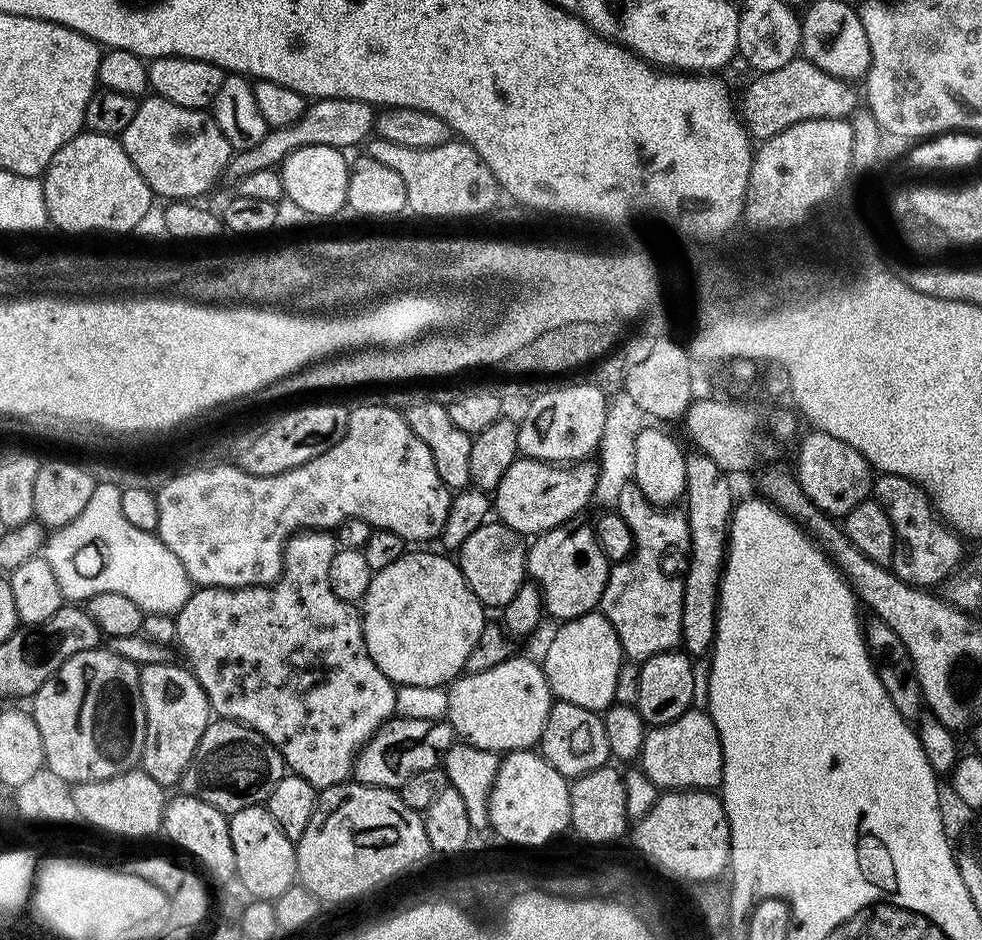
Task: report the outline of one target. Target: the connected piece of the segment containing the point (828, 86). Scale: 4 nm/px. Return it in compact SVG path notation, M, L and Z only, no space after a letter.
M803 58L791 60L786 62L786 66L778 66L778 70L762 72L751 78L753 80L744 88L744 97L741 100L739 97L738 115L744 121L749 136L760 142L804 120L848 120L856 103L862 100L861 93L860 96L856 93L855 83L834 78L834 74L818 70L818 66Z

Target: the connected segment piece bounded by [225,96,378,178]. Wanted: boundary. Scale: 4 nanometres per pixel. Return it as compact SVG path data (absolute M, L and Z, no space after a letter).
M326 96L316 98L305 107L302 118L294 122L291 128L273 128L258 142L258 146L237 151L228 167L227 177L239 178L246 174L254 174L254 170L276 168L284 163L284 159L294 150L302 146L330 146L341 150L349 150L355 144L363 145L373 135L376 126L377 109L365 100L355 100L345 96Z

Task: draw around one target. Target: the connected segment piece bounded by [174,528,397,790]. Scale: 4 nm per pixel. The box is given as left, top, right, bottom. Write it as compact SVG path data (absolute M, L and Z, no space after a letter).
M301 528L300 531L293 534L286 542L286 546L284 547L284 570L280 573L275 584L263 584L257 588L196 588L190 599L186 602L186 606L179 608L174 616L176 622L176 644L178 645L178 648L181 648L181 650L184 651L184 656L188 659L188 661L186 661L187 667L194 674L198 686L202 686L202 690L206 694L208 704L212 708L213 713L215 713L219 719L233 720L239 724L246 725L250 730L254 730L258 734L262 734L262 738L269 740L278 750L278 754L284 760L285 769L287 769L291 775L306 778L306 782L310 782L310 786L314 786L318 790L321 788L329 788L335 784L345 783L345 781L353 775L356 766L357 752L364 747L365 742L367 742L367 740L370 739L370 737L374 735L387 720L393 719L393 717L396 716L397 685L393 684L390 678L386 678L386 674L382 674L382 670L378 670L378 666L374 666L374 658L370 658L370 654L366 650L364 618L360 614L359 607L350 602L342 602L342 598L338 598L338 594L334 594L334 590L330 590L330 561L333 560L337 547L338 541L331 531L321 530L319 528Z

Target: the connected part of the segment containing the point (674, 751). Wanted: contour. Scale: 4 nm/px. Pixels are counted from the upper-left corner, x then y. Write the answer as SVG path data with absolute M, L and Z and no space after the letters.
M689 710L674 722L649 727L638 764L660 790L716 790L724 783L722 742L711 716L704 710Z

